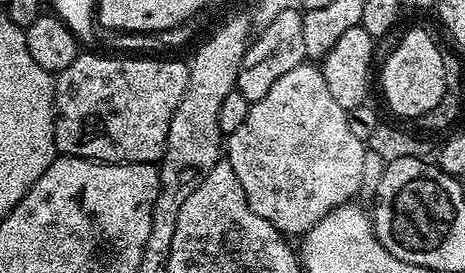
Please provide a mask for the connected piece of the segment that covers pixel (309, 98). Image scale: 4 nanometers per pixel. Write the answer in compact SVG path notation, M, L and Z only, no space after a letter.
M305 61L299 63L294 69L290 69L290 73L285 73L282 77L278 77L278 81L274 81L274 85L270 85L270 93L266 93L266 97L262 97L249 106L246 121L242 121L242 125L238 125L238 129L234 129L234 133L227 136L226 162L234 169L234 177L238 177L238 185L242 185L242 193L246 193L246 201L250 205L250 209L254 209L254 213L258 213L258 217L270 221L270 225L274 225L274 229L278 229L281 235L300 237L303 236L304 232L309 231L311 227L318 225L318 221L322 221L322 217L326 217L326 213L330 213L336 207L351 204L355 200L352 198L356 194L361 194L365 150L365 140L354 137L354 133L350 133L346 108L338 105L338 101L334 101L334 97L330 97L330 89L326 85L323 70L319 66Z

